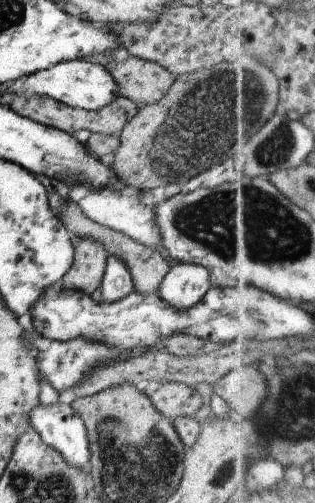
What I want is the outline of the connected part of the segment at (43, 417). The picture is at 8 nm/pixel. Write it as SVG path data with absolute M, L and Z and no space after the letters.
M56 402L55 404L38 404L29 411L31 429L36 430L45 444L57 449L64 459L74 467L89 473L91 451L86 426L82 418L73 410L70 404Z

